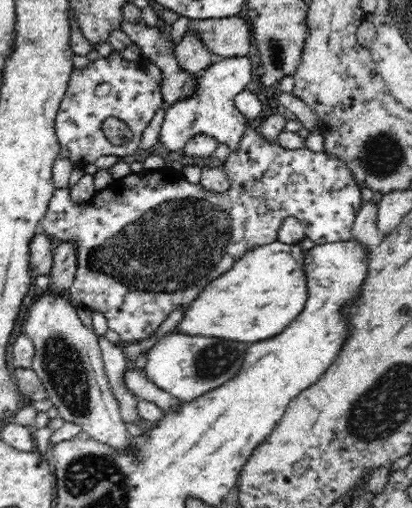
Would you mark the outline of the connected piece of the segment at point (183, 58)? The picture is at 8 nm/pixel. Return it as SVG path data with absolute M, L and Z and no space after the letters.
M187 31L183 40L174 48L177 63L183 71L193 75L200 74L213 64L215 57L205 46L203 40L191 31Z

